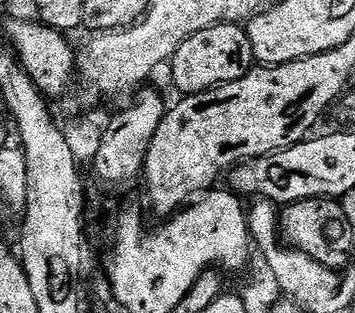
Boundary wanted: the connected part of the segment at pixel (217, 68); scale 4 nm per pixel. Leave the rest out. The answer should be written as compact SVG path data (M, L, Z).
M228 24L205 28L189 36L189 40L185 40L181 48L175 50L169 69L171 69L171 78L175 81L176 88L180 90L178 93L186 96L215 90L219 86L243 78L248 70L252 69L254 62L253 48L249 44L246 29L239 24Z

